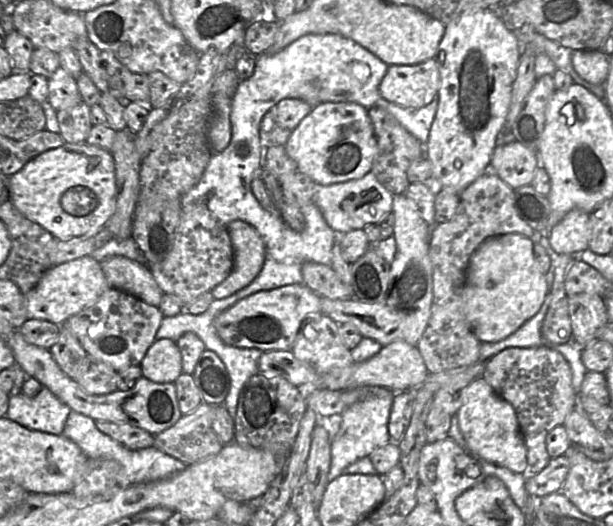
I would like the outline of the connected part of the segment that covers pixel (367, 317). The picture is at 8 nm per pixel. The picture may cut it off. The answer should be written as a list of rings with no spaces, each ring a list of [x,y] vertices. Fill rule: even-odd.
[[[405,194],[394,195],[392,201],[396,254],[390,265],[389,284],[383,299],[369,304],[355,298],[333,300],[321,297],[320,309],[336,323],[352,324],[363,337],[373,339],[382,346],[396,341],[416,346],[431,315],[433,282],[429,241],[432,230],[421,217],[415,204]]]

